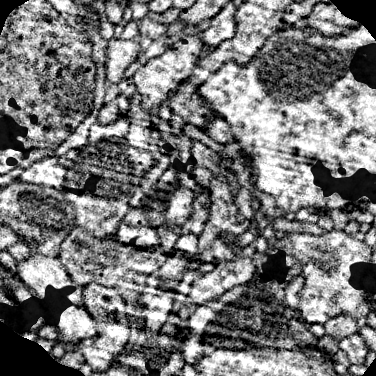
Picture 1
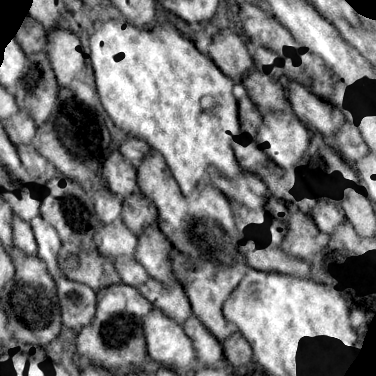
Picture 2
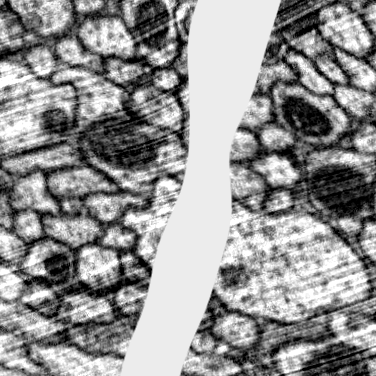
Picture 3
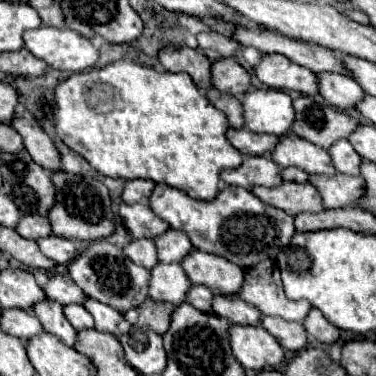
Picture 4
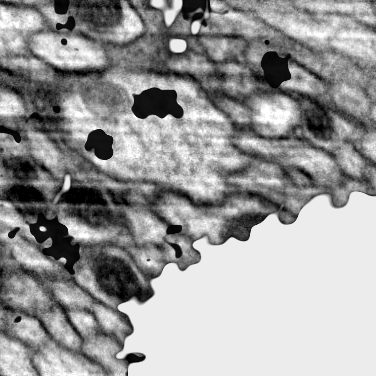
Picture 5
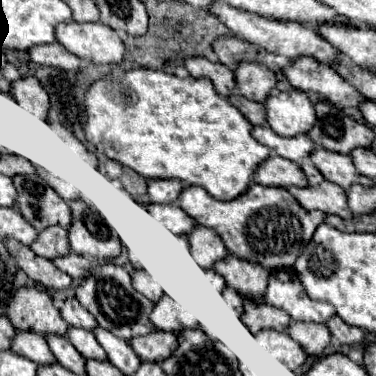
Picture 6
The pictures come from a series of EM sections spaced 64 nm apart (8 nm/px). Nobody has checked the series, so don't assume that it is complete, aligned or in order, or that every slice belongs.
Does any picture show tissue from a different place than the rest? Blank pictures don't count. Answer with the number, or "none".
1

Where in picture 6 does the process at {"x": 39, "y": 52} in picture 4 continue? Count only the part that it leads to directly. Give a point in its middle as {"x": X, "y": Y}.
{"x": 97, "y": 44}

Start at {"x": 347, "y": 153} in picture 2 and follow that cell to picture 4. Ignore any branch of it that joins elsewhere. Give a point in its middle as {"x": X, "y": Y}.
{"x": 338, "y": 88}

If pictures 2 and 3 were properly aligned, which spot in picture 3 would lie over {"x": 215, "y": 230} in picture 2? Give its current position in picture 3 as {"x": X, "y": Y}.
{"x": 128, "y": 160}

